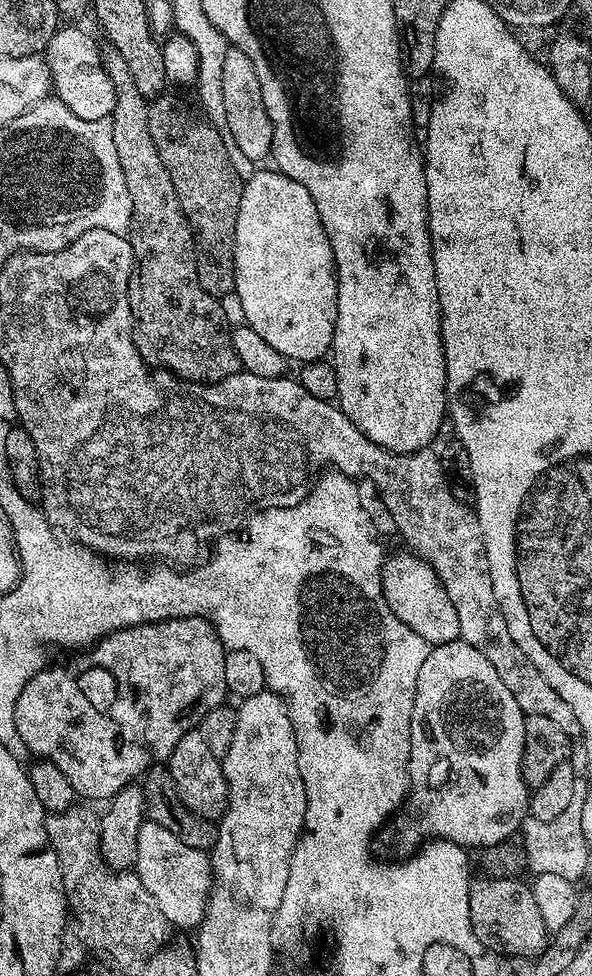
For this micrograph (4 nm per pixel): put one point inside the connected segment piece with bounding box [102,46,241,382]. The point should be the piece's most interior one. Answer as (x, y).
(178, 327)

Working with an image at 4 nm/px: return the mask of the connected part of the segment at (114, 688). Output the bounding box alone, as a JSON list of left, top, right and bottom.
[14,616,229,802]

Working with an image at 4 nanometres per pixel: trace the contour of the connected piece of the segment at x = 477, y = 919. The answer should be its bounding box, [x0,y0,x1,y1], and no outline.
[468,879,550,958]

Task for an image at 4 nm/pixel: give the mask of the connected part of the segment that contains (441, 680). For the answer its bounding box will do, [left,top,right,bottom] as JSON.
[391,640,530,850]

